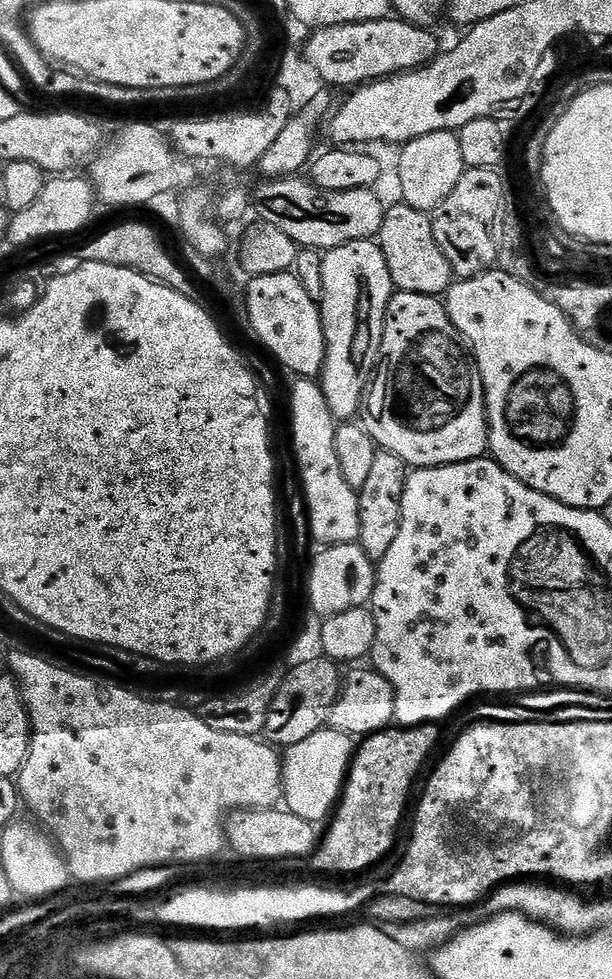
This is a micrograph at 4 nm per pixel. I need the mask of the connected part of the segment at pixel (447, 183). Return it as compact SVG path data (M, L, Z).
M455 131L435 132L409 140L399 149L400 165L396 172L400 175L400 192L403 203L414 206L414 210L431 213L458 186L466 171L462 158L462 146Z

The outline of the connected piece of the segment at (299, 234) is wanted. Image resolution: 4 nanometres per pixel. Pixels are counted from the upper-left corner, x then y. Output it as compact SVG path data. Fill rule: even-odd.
M299 175L282 176L278 180L265 179L254 192L254 212L288 234L300 248L331 250L355 240L371 240L379 237L384 221L386 204L383 204L372 188L321 192L311 179L300 180Z

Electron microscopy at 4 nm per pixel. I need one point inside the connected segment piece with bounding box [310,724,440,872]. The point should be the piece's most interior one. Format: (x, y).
(364, 822)

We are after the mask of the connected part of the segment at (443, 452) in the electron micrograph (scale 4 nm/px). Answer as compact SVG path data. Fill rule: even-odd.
M393 291L386 310L380 354L366 392L363 416L362 423L377 449L398 454L398 458L402 458L402 462L406 462L412 470L470 462L481 459L488 452L488 411L482 374L460 331L450 322L443 299Z

